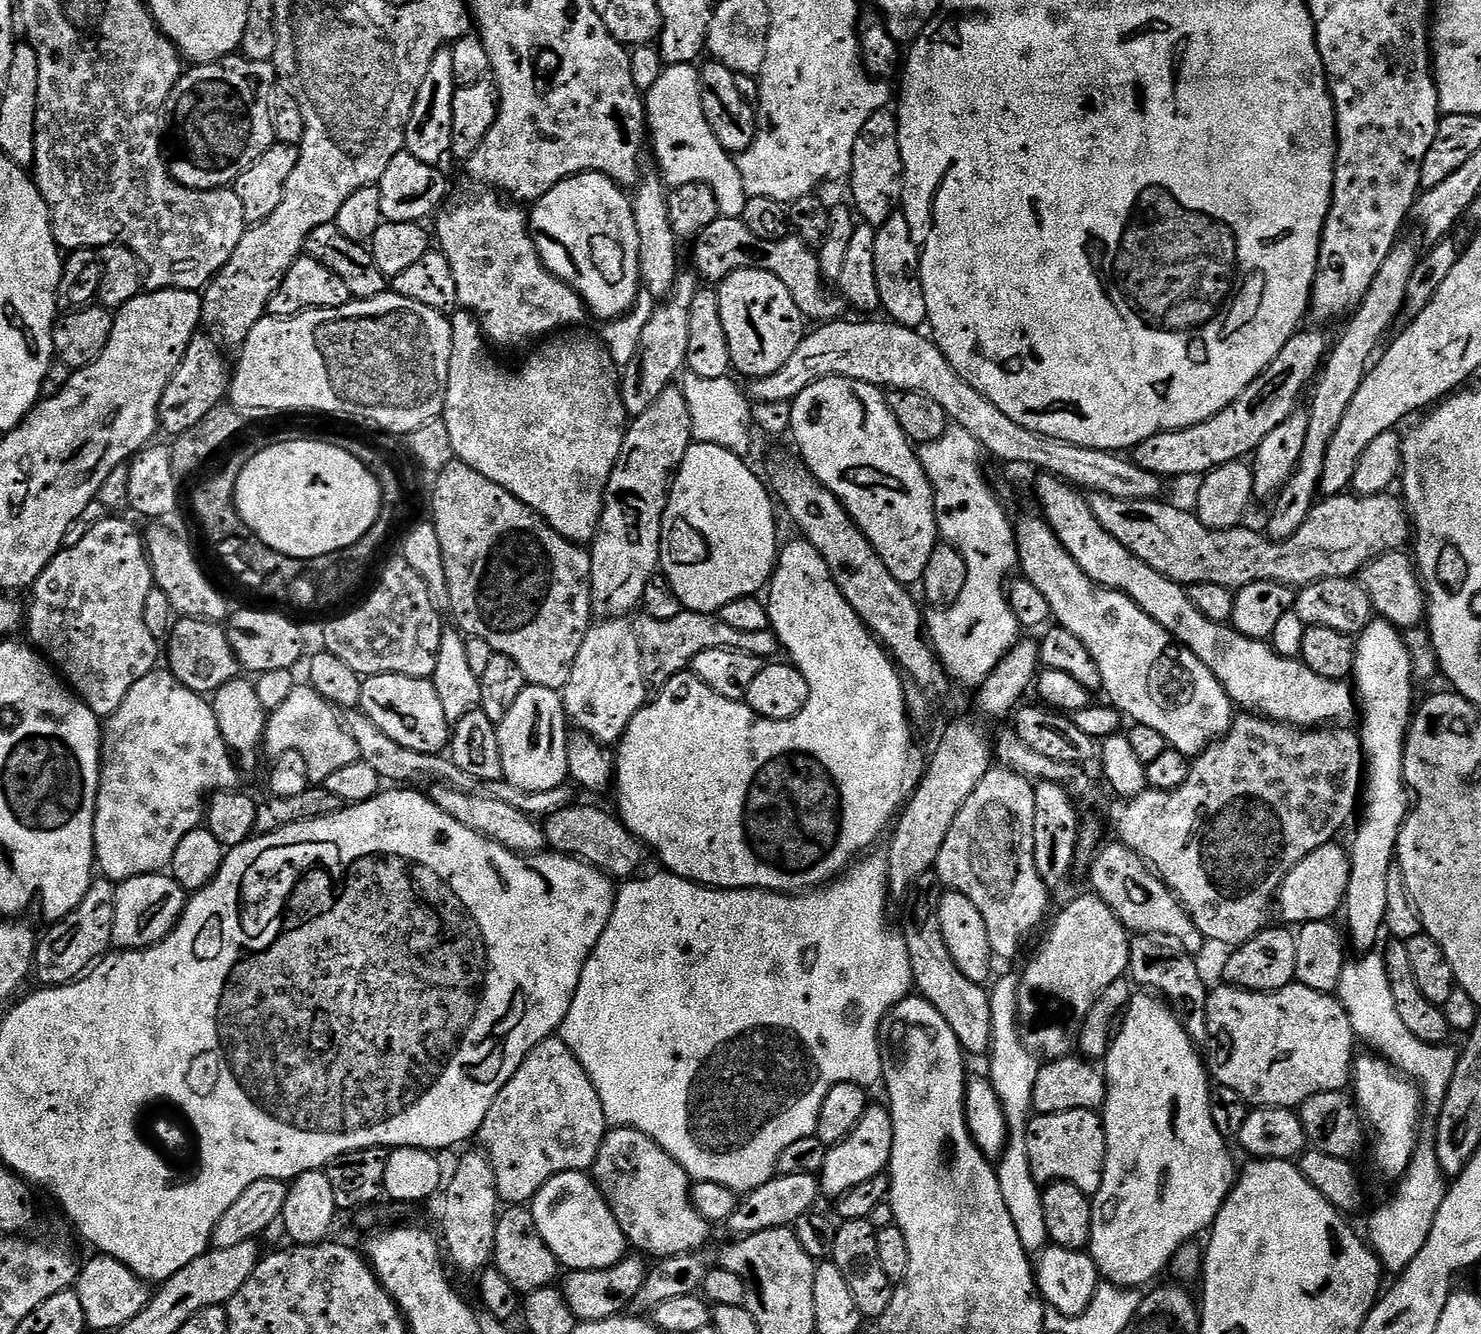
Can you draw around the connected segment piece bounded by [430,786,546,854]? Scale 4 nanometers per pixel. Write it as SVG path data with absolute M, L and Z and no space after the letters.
M451 786L433 787L430 796L443 812L454 818L454 822L462 822L462 826L482 834L488 840L498 842L506 850L517 854L539 854L545 851L543 827L533 817L527 816L522 810L514 810L514 806L506 802L475 796Z

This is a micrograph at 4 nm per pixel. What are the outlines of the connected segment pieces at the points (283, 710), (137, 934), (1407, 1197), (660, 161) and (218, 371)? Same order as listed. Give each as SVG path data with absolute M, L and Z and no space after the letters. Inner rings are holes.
M311 686L296 687L294 694L290 694L290 698L267 717L263 747L269 748L273 757L283 752L300 752L302 758L306 758L312 784L316 786L323 785L334 770L342 770L342 766L350 766L350 762L360 759L358 742L354 742L344 729L344 721L337 709L327 704Z
M153 874L121 880L116 889L112 943L120 950L153 948L175 930L185 910L186 893L171 875Z
M1424 1130L1419 1133L1416 1149L1410 1158L1410 1166L1397 1184L1400 1185L1397 1186L1392 1200L1386 1201L1368 1220L1366 1240L1372 1251L1377 1254L1385 1254L1384 1252L1411 1254L1424 1245L1426 1238L1430 1238L1430 1226L1434 1226L1438 1206L1442 1206L1449 1190L1444 1172L1438 1166L1436 1138L1431 1131Z
M670 64L663 69L651 89L643 97L646 113L646 128L650 133L650 144L656 151L656 164L664 183L669 189L687 184L705 184L714 192L718 200L721 217L740 218L746 210L748 195L743 190L742 174L738 174L735 159L714 138L714 130L710 130L710 122L706 122L706 114L702 114L702 98L700 97L700 68L696 64Z
M206 332L192 337L190 346L158 406L158 428L168 438L175 438L186 433L192 426L197 426L214 407L223 403L230 390L230 364L227 364L221 345Z

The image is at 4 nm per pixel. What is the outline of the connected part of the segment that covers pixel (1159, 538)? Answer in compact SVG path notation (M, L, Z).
M1093 492L1087 497L1090 510L1098 520L1098 526L1106 530L1134 558L1146 562L1150 570L1158 570L1168 580L1175 584L1213 584L1239 590L1250 586L1259 580L1286 584L1299 590L1306 584L1313 584L1326 578L1346 576L1355 577L1374 558L1387 552L1394 552L1405 547L1404 543L1410 540L1410 517L1401 501L1392 497L1392 494L1382 496L1358 496L1355 494L1341 494L1329 496L1313 504L1306 522L1298 529L1294 538L1274 542L1267 535L1255 532L1252 528L1237 526L1226 532L1216 532L1212 528L1202 526L1196 517L1195 511L1184 508L1175 508L1172 504L1163 504L1163 499L1152 500L1122 500L1106 497L1102 493Z

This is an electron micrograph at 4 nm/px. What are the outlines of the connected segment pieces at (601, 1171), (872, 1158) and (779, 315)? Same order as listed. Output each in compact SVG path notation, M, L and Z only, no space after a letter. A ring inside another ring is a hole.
M613 1127L611 1130L605 1132L604 1141L598 1150L598 1158L592 1163L590 1175L596 1182L596 1189L602 1194L604 1204L610 1206L610 1210L614 1214L614 1218L622 1230L625 1241L627 1241L631 1247L633 1244L633 1246L637 1248L633 1248L637 1253L644 1254L644 1251L648 1251L650 1255L656 1256L655 1258L681 1256L687 1252L699 1253L701 1251L700 1247L707 1242L710 1225L708 1221L702 1218L702 1214L698 1214L698 1212L694 1210L694 1206L692 1205L692 1189L690 1187L690 1177L688 1172L682 1166L678 1166L678 1162L674 1162L674 1158L670 1158L670 1154L666 1154L666 1150L659 1148L644 1132L639 1132L637 1128L618 1127Z
M869 1103L866 1114L862 1114L862 1122L854 1126L852 1133L841 1144L829 1147L826 1162L818 1174L820 1191L825 1197L838 1198L887 1169L894 1146L894 1122L891 1111L883 1103L880 1104Z
M739 268L725 280L719 281L722 327L726 330L726 342L730 342L730 358L733 369L747 378L769 376L774 370L782 370L782 365L798 350L806 335L806 318L798 310L790 290L774 278L774 274Z

